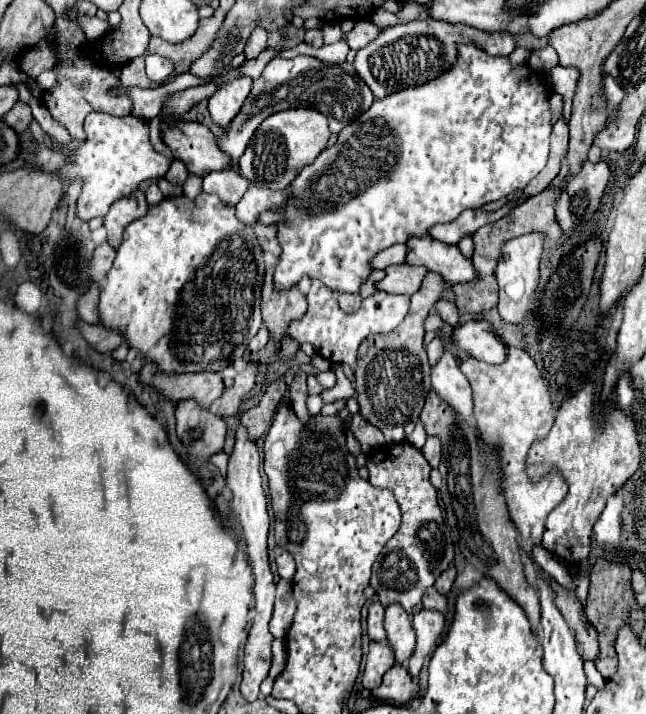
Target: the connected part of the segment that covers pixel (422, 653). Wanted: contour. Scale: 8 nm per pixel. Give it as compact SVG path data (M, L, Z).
M422 610L422 612L414 614L412 620L414 620L414 630L416 630L418 642L416 642L414 656L410 658L410 664L408 664L408 672L412 678L418 678L420 670L424 666L424 660L438 646L438 640L444 632L446 620L444 620L444 614L434 612L434 610Z

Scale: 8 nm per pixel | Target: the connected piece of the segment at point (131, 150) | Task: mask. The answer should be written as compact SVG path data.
M92 112L84 122L86 140L72 150L70 158L64 162L58 174L66 184L74 180L82 180L82 192L76 206L76 216L84 222L104 216L112 202L130 196L138 190L138 186L146 180L160 180L164 178L170 162L154 152L150 138L148 138L148 122L136 116L110 116L104 112Z

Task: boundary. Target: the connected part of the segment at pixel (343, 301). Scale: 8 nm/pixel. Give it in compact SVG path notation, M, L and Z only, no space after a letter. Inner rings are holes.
M338 294L338 302L346 314L352 314L352 310L358 310L362 298L360 294Z

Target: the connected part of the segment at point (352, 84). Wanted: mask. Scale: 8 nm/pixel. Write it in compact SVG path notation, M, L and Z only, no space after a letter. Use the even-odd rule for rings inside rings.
M296 56L292 60L272 58L264 68L262 76L254 80L252 92L246 98L240 114L226 130L226 136L218 138L218 144L226 154L230 154L232 170L238 172L238 158L244 154L256 126L262 120L266 120L270 114L290 110L290 108L314 108L328 116L332 134L338 134L344 126L354 122L358 114L366 112L372 106L372 102L374 102L374 96L370 88L364 84L364 80L356 74L354 66L348 62L328 64L312 56Z

